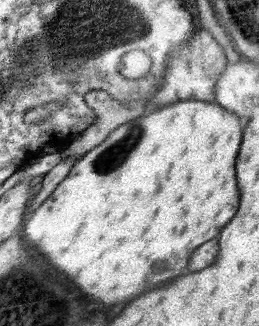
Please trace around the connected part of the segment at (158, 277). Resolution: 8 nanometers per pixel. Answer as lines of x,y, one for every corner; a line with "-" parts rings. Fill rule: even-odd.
190,99
160,107
160,109
156,109
156,112
152,112
144,118
142,116
116,127
100,145
86,152
84,158
78,159
70,169
68,176
58,184
54,192
42,202
42,205
30,214
30,219
23,228
25,242
28,246
37,252
42,252
50,260
52,266
56,266
58,270
62,270
70,278
74,278
82,286
80,288
82,294
86,294
92,300
100,300
104,304
130,302
132,298
128,298
128,296
138,296
150,288
162,286
164,282
180,276
182,270
188,266
192,252
204,242
214,238
230,222
230,218
237,214
240,202
240,190
238,190
238,179
236,178
236,158
238,158
243,133
240,117
236,113
224,109
215,100

